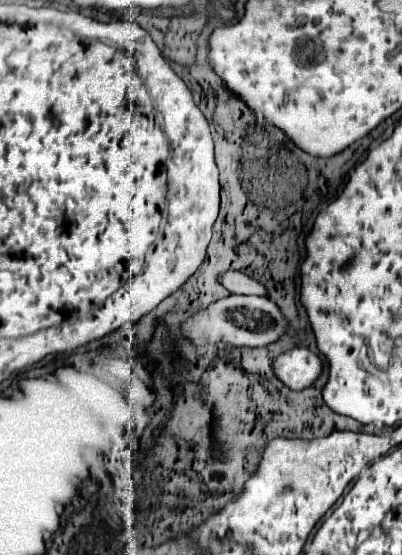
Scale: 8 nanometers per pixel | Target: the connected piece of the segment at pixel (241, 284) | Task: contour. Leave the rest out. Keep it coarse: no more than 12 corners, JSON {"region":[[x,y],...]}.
{"region":[[238,272],[220,276],[220,284],[232,294],[264,296],[264,286]]}

